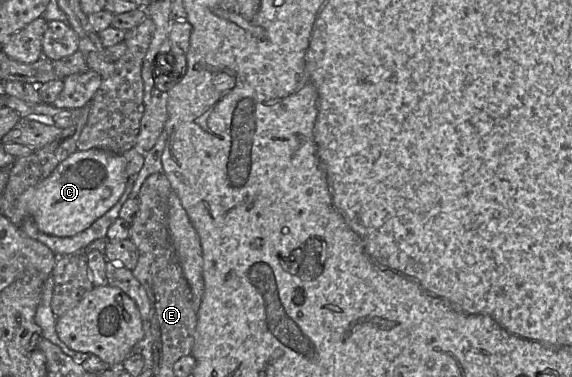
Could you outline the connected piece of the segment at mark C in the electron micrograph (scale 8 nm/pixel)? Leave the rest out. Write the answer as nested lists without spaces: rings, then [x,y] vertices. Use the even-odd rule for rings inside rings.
[[[98,149],[75,151],[58,164],[46,178],[41,178],[18,198],[18,209],[23,217],[31,217],[37,228],[48,235],[71,237],[86,230],[94,221],[109,211],[123,194],[128,181],[121,155]]]

